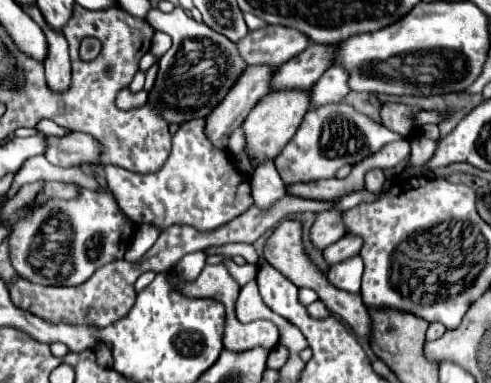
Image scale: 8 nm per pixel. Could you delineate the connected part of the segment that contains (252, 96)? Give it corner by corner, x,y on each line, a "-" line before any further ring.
255,65
241,75
237,87
211,111
205,123
205,135
215,149
227,149
229,135
245,121
249,111
257,105
261,97
269,93
269,75
271,67

